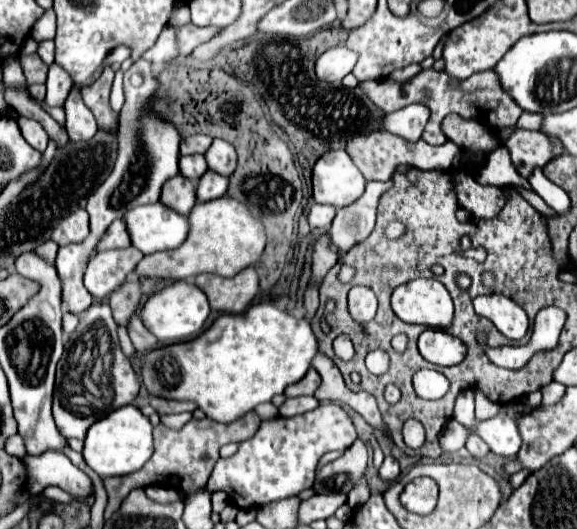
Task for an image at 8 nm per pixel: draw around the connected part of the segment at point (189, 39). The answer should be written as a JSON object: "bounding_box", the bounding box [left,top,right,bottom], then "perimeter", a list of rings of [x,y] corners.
{"bounding_box":[177,23,221,55],"perimeter":[[[193,23],[179,27],[177,29],[177,39],[179,39],[179,53],[189,55],[197,45],[207,43],[213,35],[219,35],[221,27],[197,27]]]}

